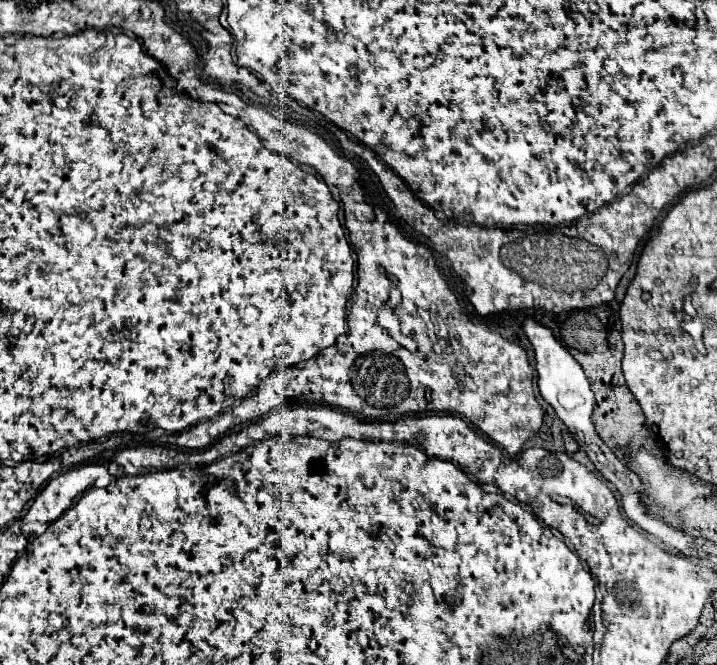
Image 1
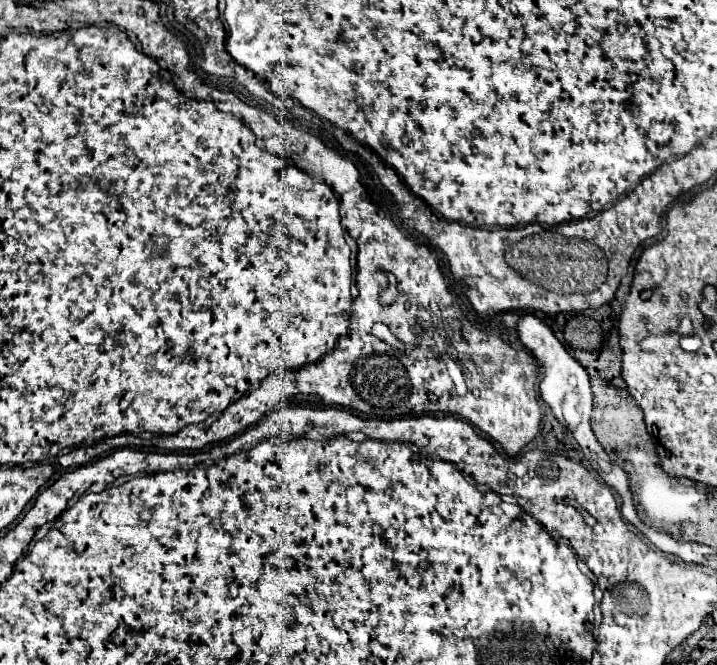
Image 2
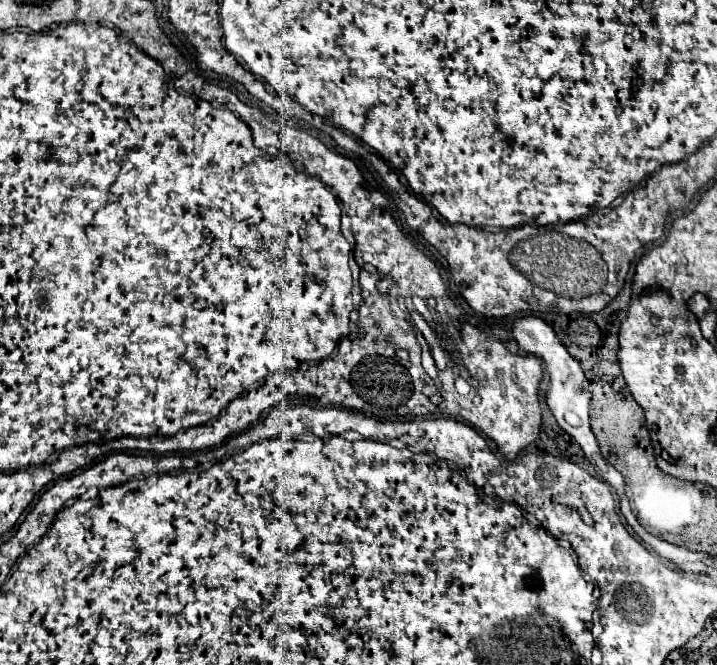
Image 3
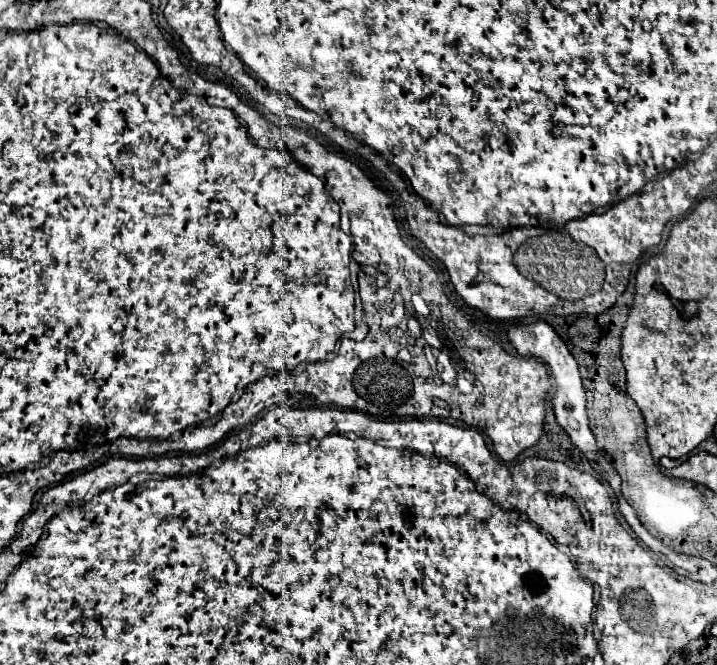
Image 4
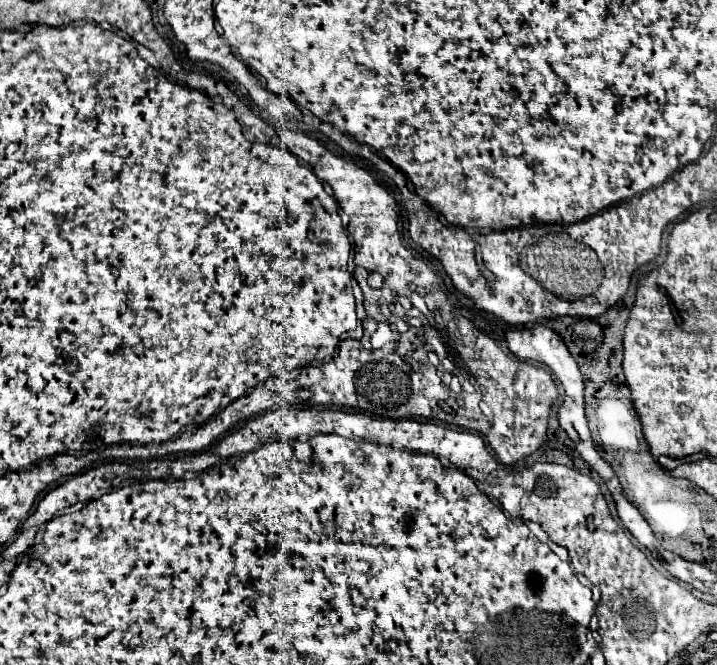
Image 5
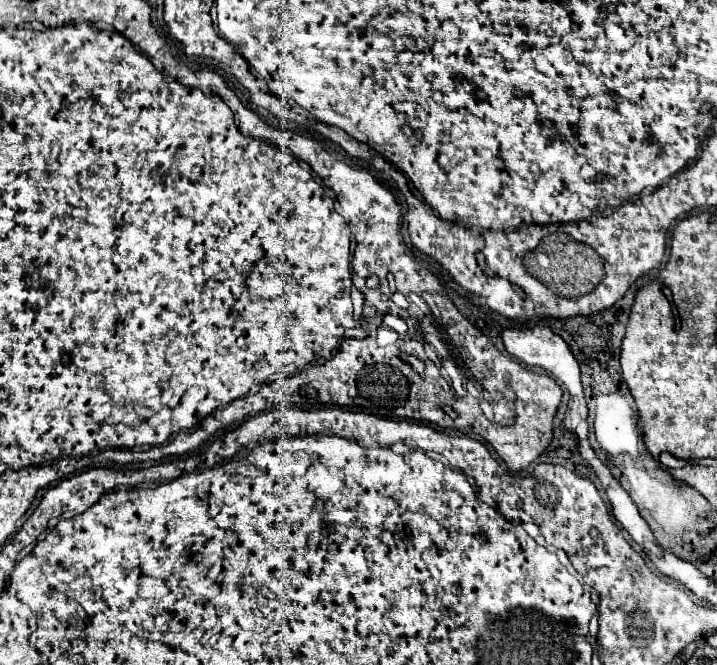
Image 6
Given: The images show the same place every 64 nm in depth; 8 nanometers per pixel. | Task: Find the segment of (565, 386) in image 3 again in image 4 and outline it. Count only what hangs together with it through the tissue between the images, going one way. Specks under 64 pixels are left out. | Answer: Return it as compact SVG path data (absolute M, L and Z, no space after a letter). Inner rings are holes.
M542 320L534 322L534 324L526 324L526 326L512 326L508 330L508 340L520 356L534 356L534 358L540 358L544 364L548 364L548 368L556 380L554 414L556 414L558 424L572 438L572 442L574 444L594 444L596 440L588 428L588 418L586 418L586 394L584 394L580 370L578 370L578 364L576 364L574 356L570 354L568 346L564 344L564 340L554 332L554 328L550 324L546 324Z

